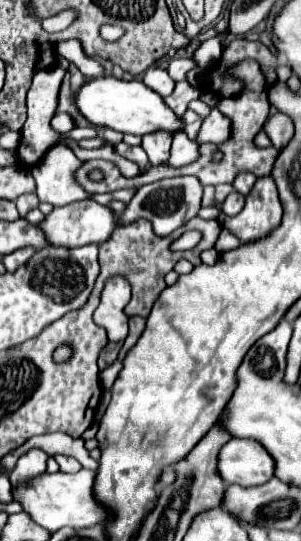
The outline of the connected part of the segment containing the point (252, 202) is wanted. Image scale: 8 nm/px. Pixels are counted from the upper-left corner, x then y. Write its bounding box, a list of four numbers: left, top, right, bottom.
[221,177,281,243]

